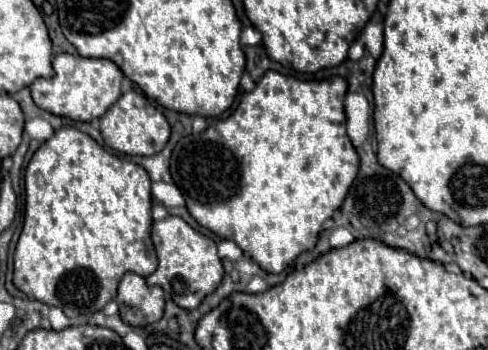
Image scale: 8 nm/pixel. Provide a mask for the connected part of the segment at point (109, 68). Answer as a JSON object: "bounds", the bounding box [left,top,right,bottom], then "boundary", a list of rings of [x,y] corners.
{"bounds":[30,54,122,122],"boundary":[[[58,54],[52,62],[54,78],[38,78],[30,86],[34,102],[56,116],[66,116],[78,122],[100,118],[122,94],[122,70],[106,58],[84,58],[80,54]]]}

